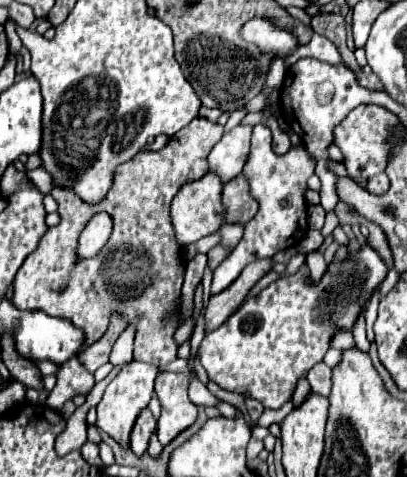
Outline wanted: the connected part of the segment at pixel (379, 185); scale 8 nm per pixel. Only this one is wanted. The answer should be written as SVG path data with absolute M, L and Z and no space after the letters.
M383 172L383 174L379 174L379 176L371 176L367 190L369 190L371 194L385 194L385 192L389 190L389 178L387 178L387 174Z

